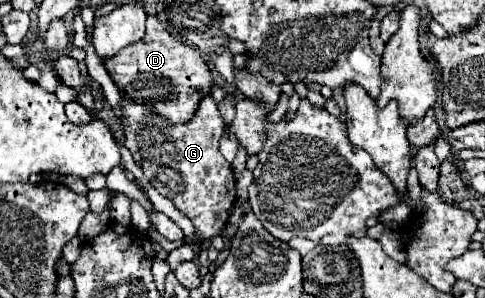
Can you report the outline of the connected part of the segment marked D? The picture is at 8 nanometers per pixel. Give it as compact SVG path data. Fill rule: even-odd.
M148 16L146 36L140 42L122 48L122 52L112 58L106 58L104 66L120 92L138 104L150 106L154 114L164 116L170 124L190 122L200 100L210 94L214 84L212 72L200 50L176 40L156 16Z

